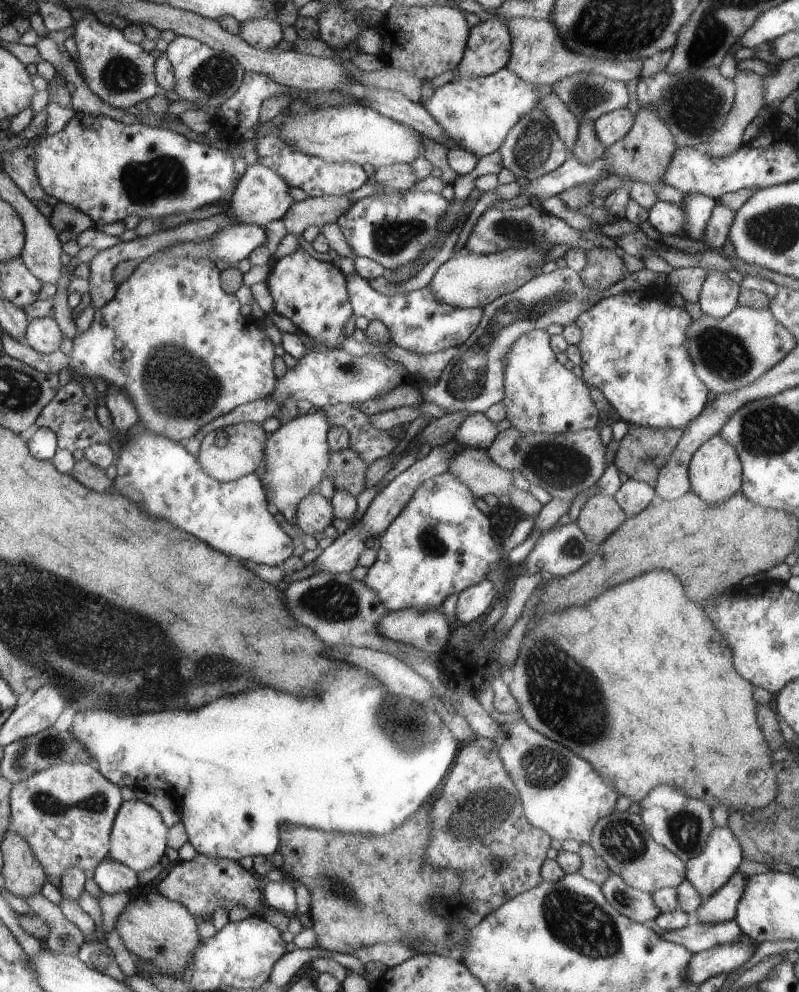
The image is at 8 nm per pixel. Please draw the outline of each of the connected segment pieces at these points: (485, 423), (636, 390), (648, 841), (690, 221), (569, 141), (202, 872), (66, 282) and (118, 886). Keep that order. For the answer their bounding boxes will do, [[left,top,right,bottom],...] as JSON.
[[454,413,498,449],[575,289,709,429],[589,811,686,894],[679,193,717,241],[540,93,579,156],[158,855,265,921],[52,257,81,339],[92,858,140,895]]

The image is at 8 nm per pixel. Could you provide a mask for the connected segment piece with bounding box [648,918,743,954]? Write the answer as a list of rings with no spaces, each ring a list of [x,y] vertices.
[[[691,918],[690,924],[684,929],[668,933],[661,932],[652,925],[652,922],[648,922],[648,926],[654,928],[662,938],[669,942],[688,948],[692,954],[714,946],[736,943],[743,936],[742,930],[734,920],[716,925],[704,925],[696,918]]]

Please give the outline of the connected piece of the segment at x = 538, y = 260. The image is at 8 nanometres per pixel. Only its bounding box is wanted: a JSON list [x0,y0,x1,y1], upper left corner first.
[427,247,549,310]

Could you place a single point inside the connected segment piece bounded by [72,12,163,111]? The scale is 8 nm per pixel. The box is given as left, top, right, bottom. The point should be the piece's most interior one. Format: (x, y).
(120, 73)

